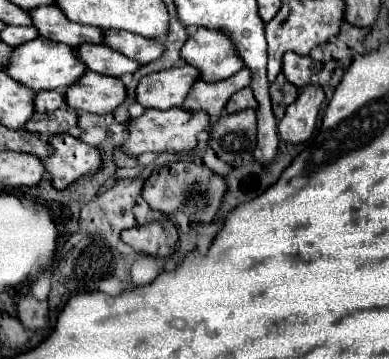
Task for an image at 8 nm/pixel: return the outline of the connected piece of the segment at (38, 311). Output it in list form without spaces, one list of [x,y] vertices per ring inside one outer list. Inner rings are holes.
[[[21,296],[17,302],[19,320],[27,330],[41,330],[49,324],[47,318],[47,300],[37,300],[35,296]]]

